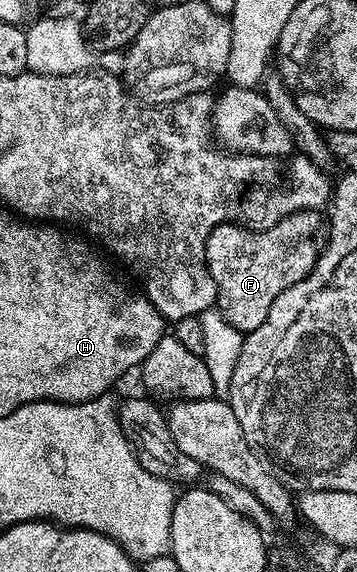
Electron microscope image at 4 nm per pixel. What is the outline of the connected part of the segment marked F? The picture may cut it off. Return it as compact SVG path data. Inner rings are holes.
M307 209L290 213L264 231L238 225L226 223L211 231L206 243L206 262L217 288L216 308L231 327L246 334L267 319L271 303L287 287L299 283L315 267L329 240L329 223L318 210Z

